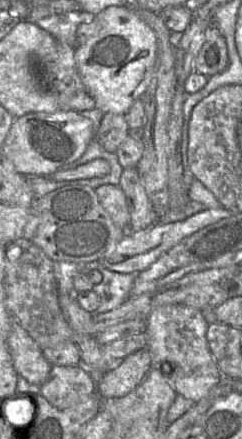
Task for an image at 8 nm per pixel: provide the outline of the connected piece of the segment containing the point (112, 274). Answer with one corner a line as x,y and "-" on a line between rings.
98,260
88,262
84,270
96,269
102,274
102,281
93,286
100,298
100,304
93,314
101,314
116,309
125,302
138,273
120,273
104,267

